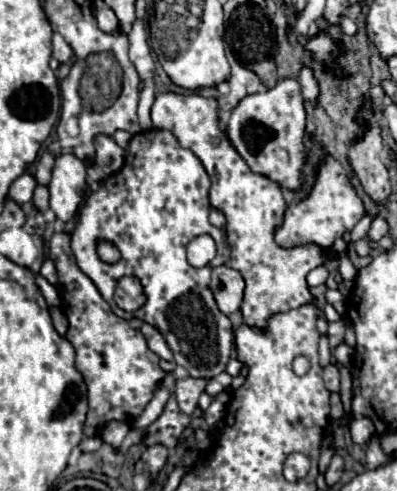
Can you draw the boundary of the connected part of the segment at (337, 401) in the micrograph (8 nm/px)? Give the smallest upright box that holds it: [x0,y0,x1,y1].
[331,392,345,420]

